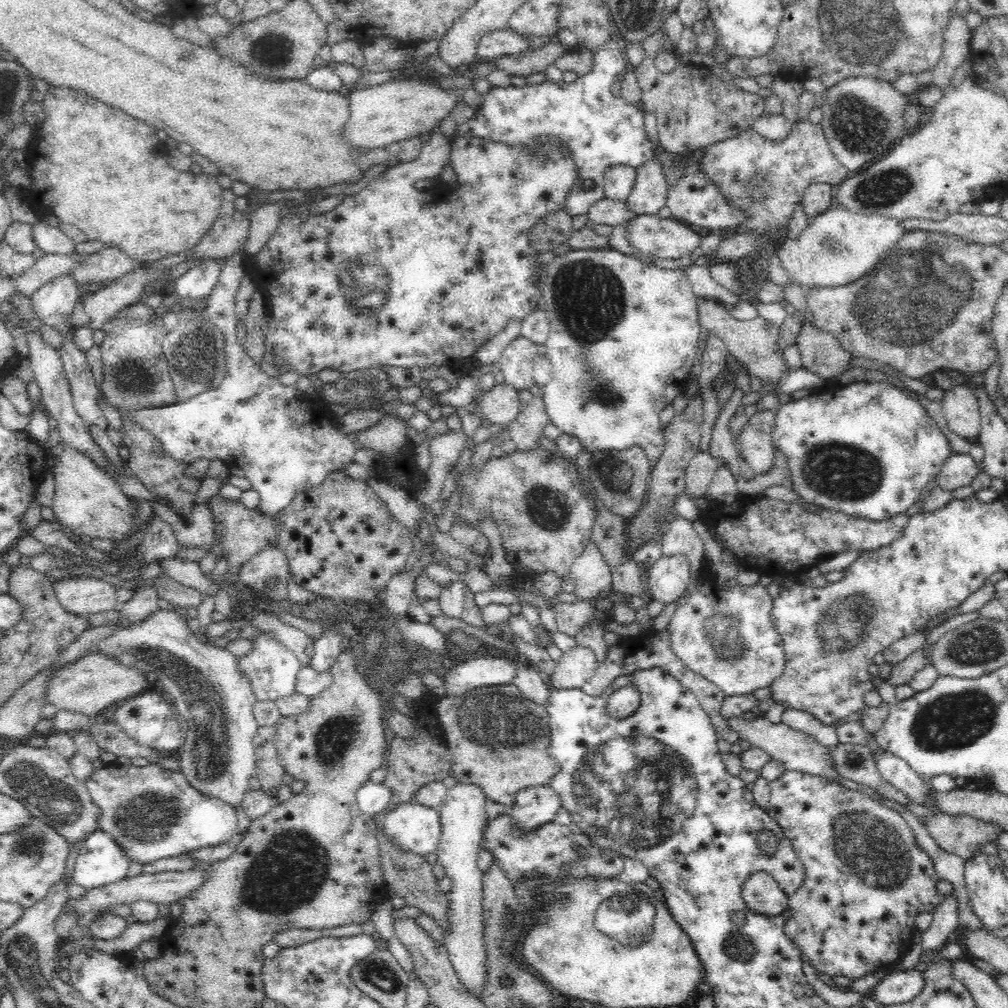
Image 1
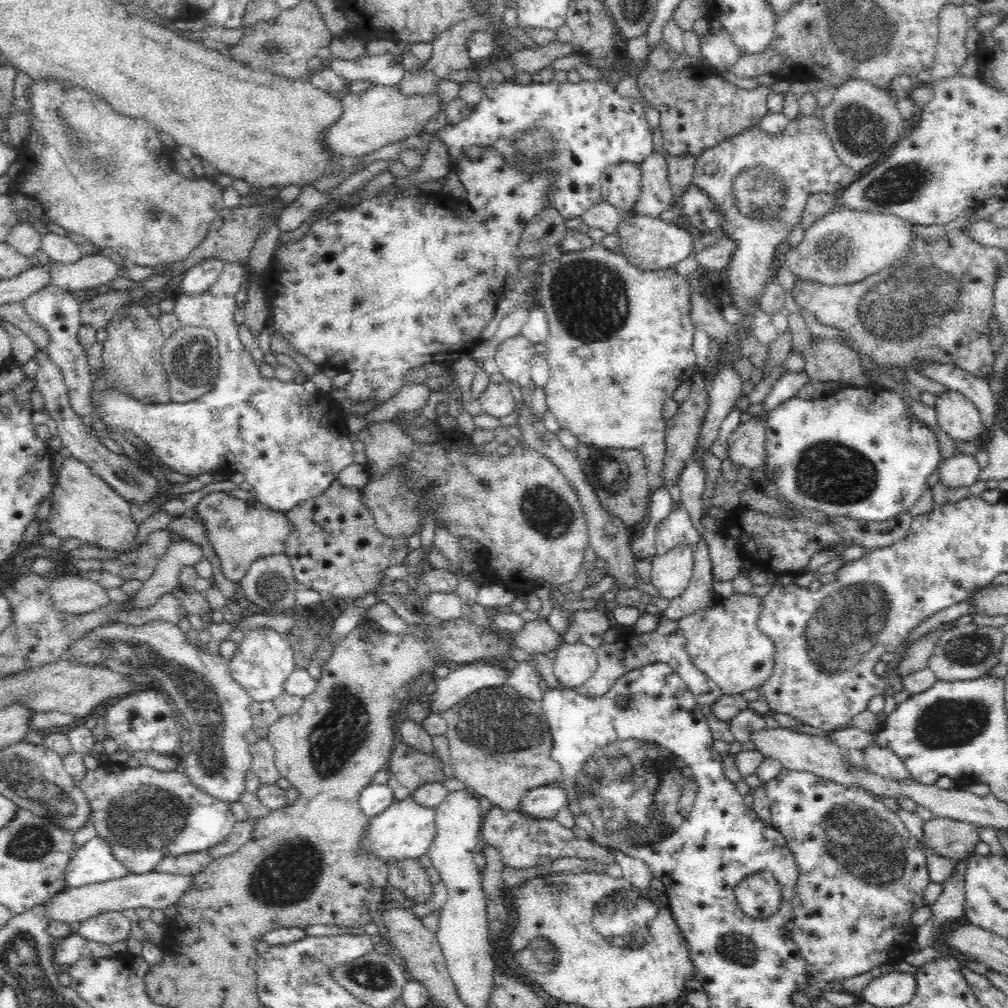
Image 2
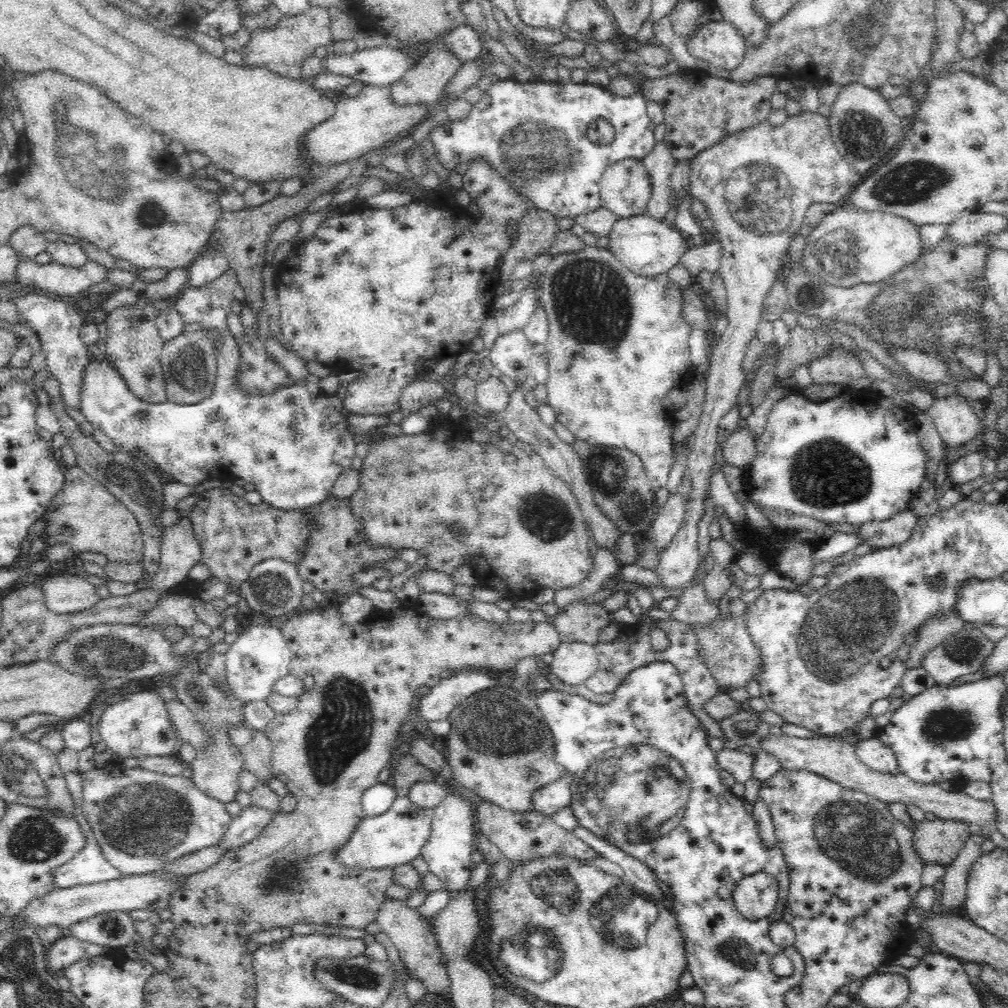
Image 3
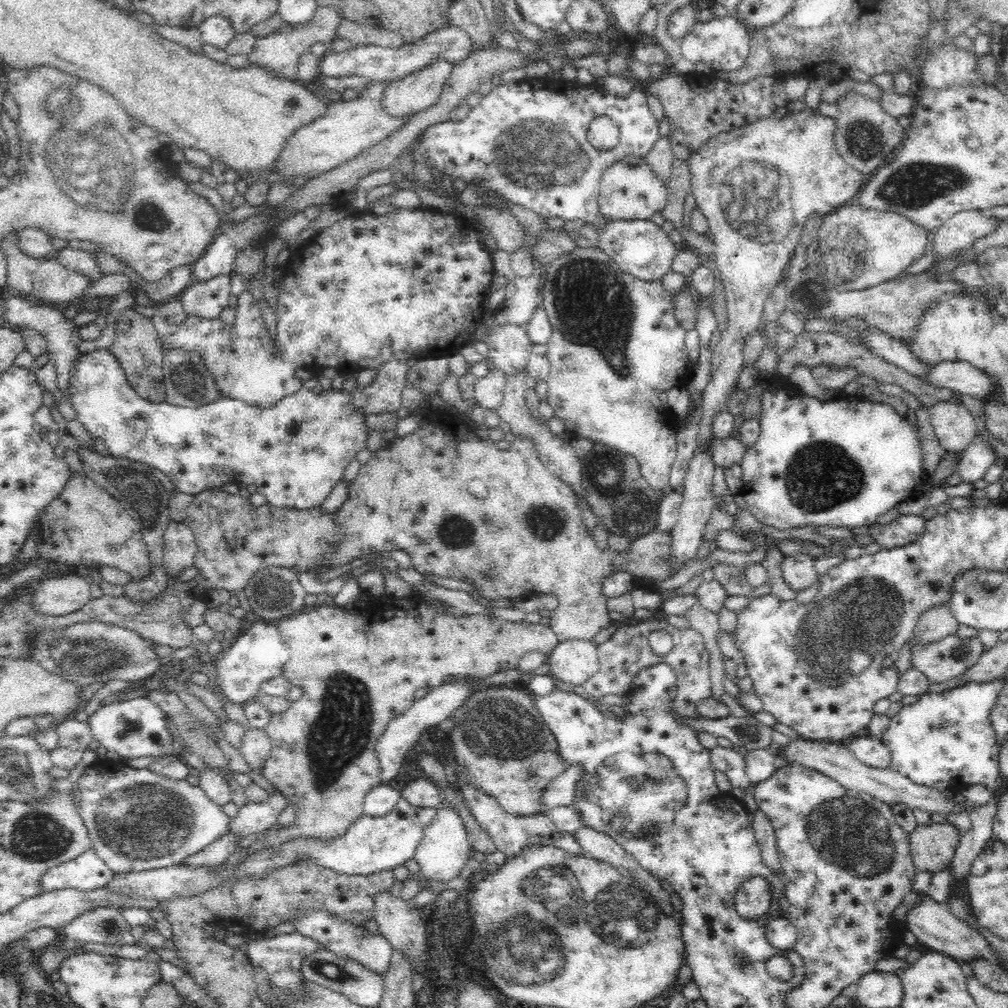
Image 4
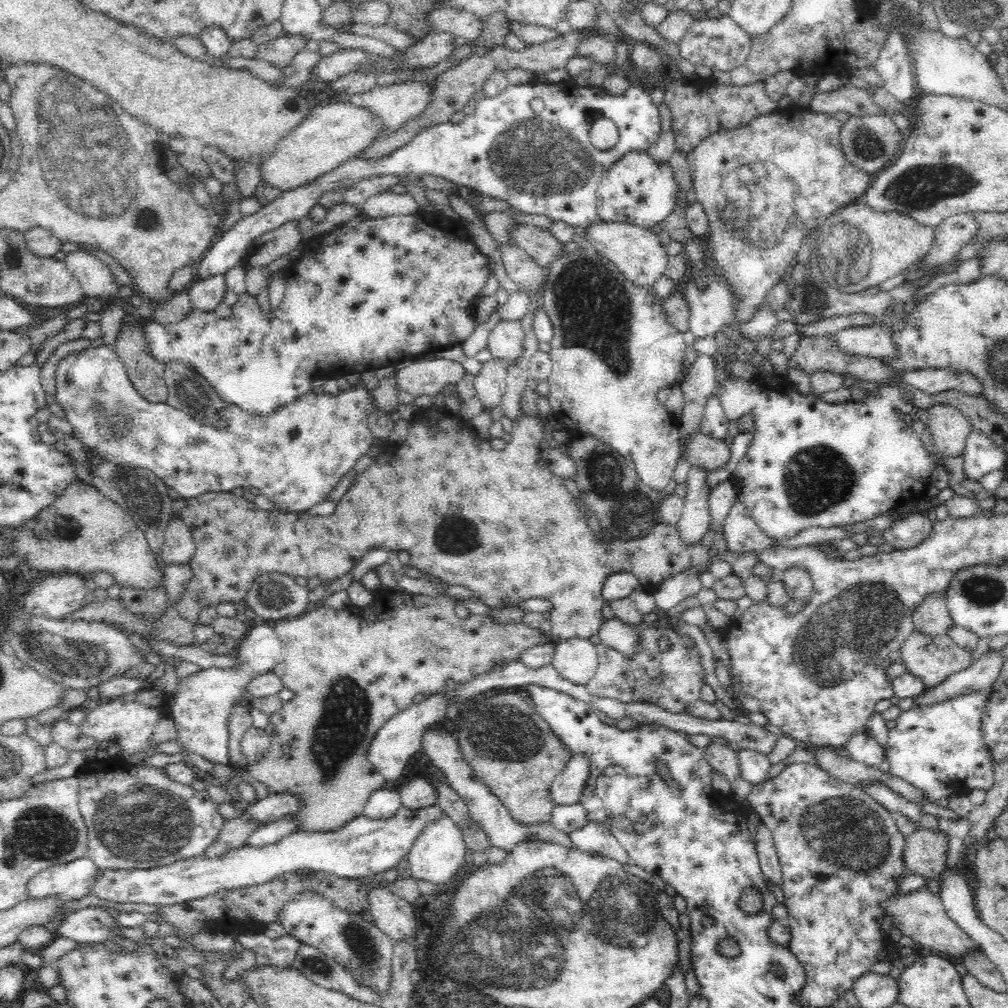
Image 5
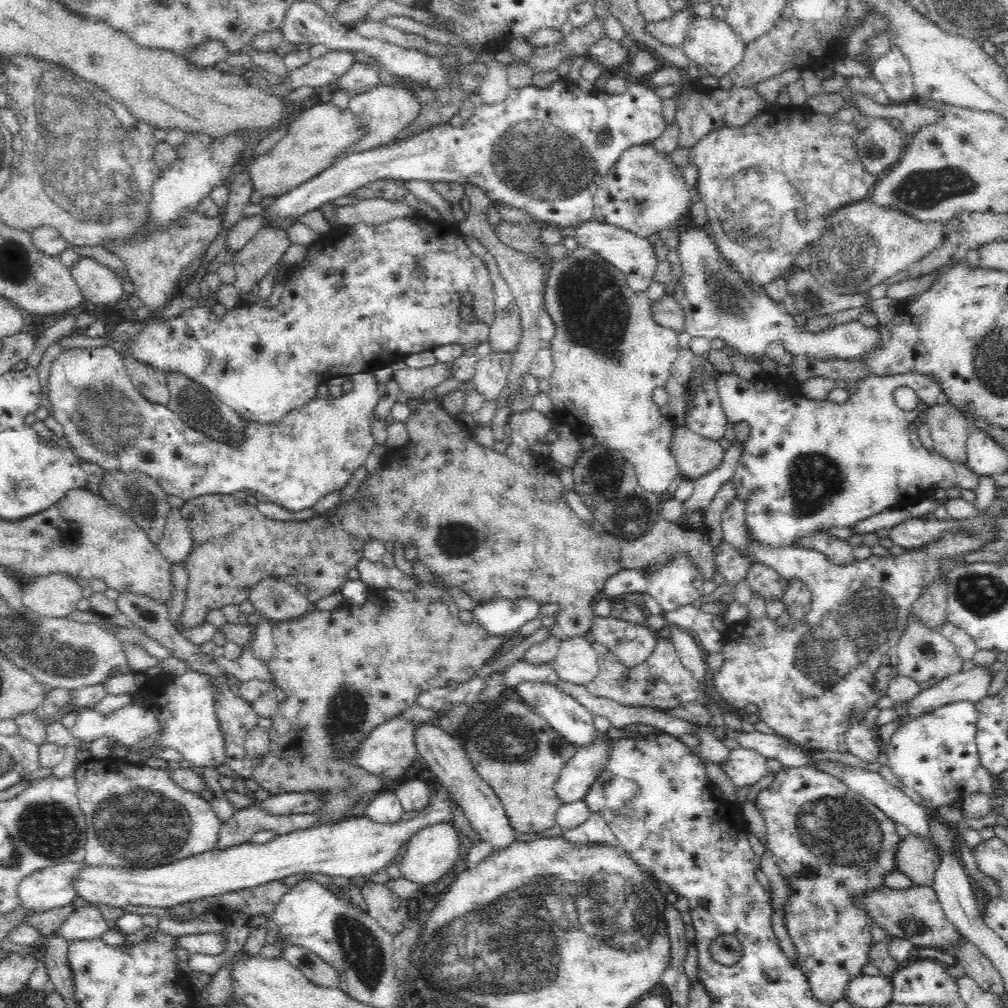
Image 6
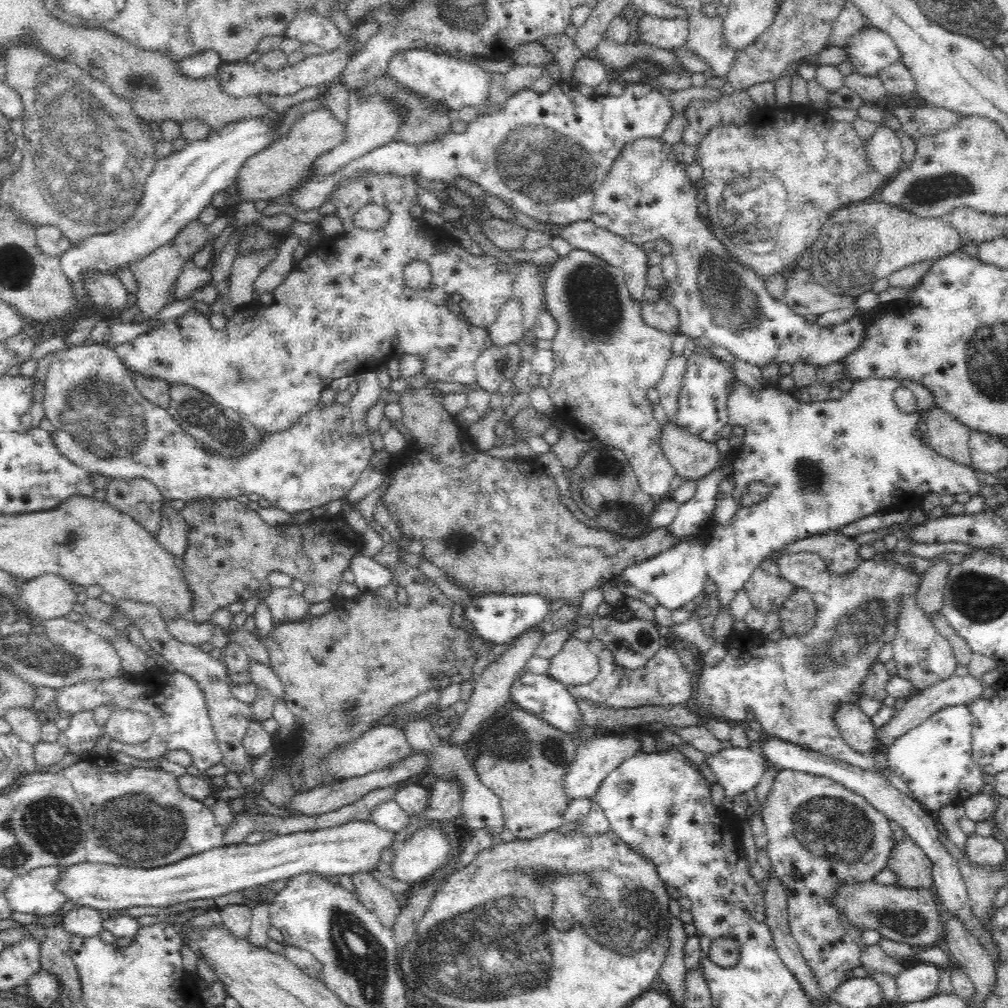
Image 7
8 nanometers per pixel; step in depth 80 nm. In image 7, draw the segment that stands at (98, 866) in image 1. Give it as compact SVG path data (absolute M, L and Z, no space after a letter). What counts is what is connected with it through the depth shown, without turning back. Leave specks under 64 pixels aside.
M45 866L14 877L3 894L11 910L22 912L22 914L37 914L38 916L57 912L67 901L63 892L57 889L57 878L63 868L64 866Z

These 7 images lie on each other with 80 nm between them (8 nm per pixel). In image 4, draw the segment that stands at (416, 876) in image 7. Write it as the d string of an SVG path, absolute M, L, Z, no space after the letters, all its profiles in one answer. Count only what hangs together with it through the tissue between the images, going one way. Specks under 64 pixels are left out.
M440 806L436 810L436 816L424 829L422 840L417 846L413 859L419 866L418 873L425 879L445 882L456 878L464 864L470 858L472 848L468 842L463 818L455 811L453 806Z

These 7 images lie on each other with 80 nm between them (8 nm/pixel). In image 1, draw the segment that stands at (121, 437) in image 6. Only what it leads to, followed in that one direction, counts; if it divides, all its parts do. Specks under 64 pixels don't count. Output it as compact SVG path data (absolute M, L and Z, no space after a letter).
M244 252L234 253L226 259L214 290L206 297L205 308L199 312L202 320L216 325L225 340L223 349L226 355L227 374L224 375L222 382L214 390L204 391L187 401L160 408L141 408L130 411L127 416L135 424L153 434L162 443L165 452L182 464L194 464L202 458L211 461L218 458L228 468L242 468L244 476L250 481L251 489L260 495L257 510L272 518L288 507L296 495L304 493L310 486L320 486L332 470L344 470L349 464L354 463L357 450L348 435L334 427L336 416L329 411L328 402L315 394L299 393L296 385L285 386L280 383L278 377L271 377L262 372L246 352L245 344L238 340L234 305L238 286L246 273L247 260Z

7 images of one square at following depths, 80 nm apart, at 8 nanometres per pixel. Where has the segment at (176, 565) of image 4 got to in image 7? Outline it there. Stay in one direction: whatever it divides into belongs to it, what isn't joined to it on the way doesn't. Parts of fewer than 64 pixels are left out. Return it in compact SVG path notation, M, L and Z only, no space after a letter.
M168 504L162 508L162 522L160 532L156 534L155 540L168 550L177 560L181 561L186 554L188 545L188 524L182 517L180 511L175 510Z

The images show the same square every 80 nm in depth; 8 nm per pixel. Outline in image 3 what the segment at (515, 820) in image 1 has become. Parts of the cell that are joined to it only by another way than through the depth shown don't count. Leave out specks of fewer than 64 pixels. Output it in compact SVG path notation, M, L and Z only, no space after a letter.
M565 772L552 784L547 784L542 788L532 792L532 810L549 817L555 812L571 803L572 774Z

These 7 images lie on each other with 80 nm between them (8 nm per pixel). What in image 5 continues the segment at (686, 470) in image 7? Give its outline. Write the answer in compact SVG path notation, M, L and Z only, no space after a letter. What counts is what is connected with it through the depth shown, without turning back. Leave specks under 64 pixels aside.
M698 431L681 446L685 459L692 466L701 466L711 472L722 468L730 458L731 445Z

